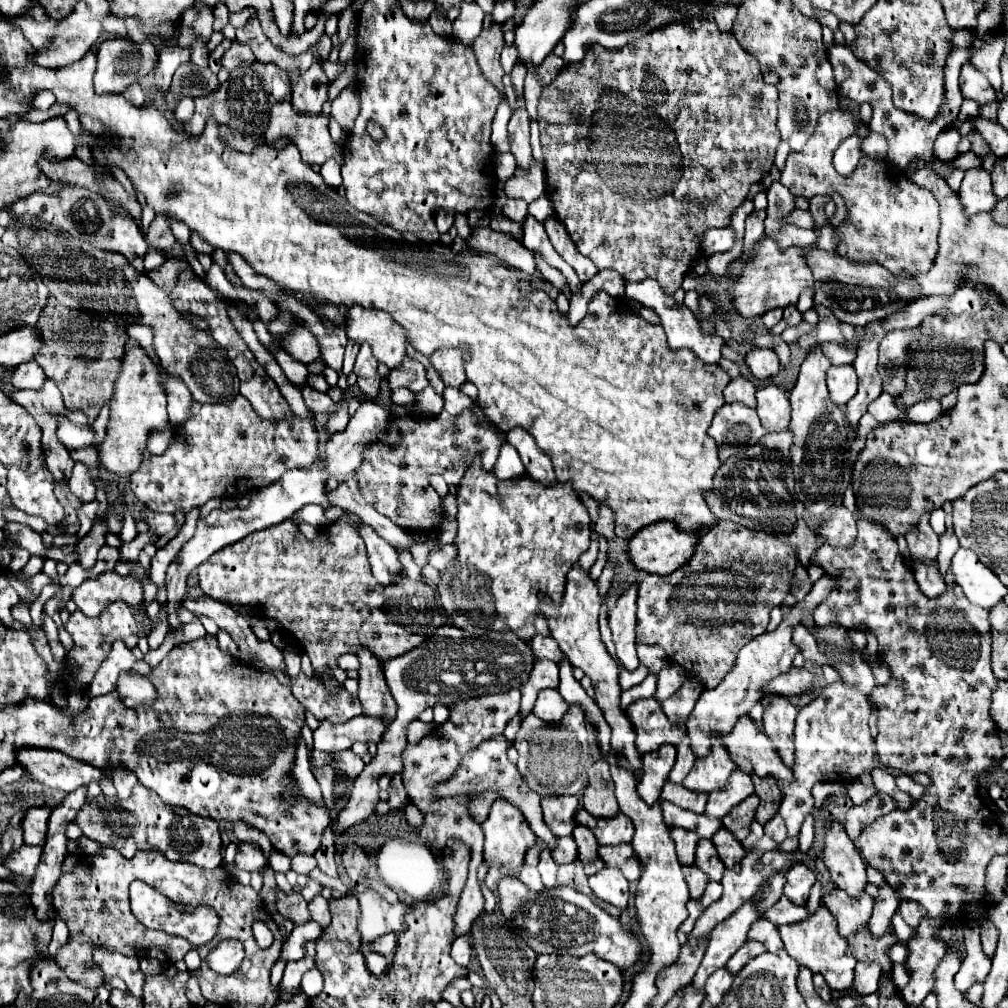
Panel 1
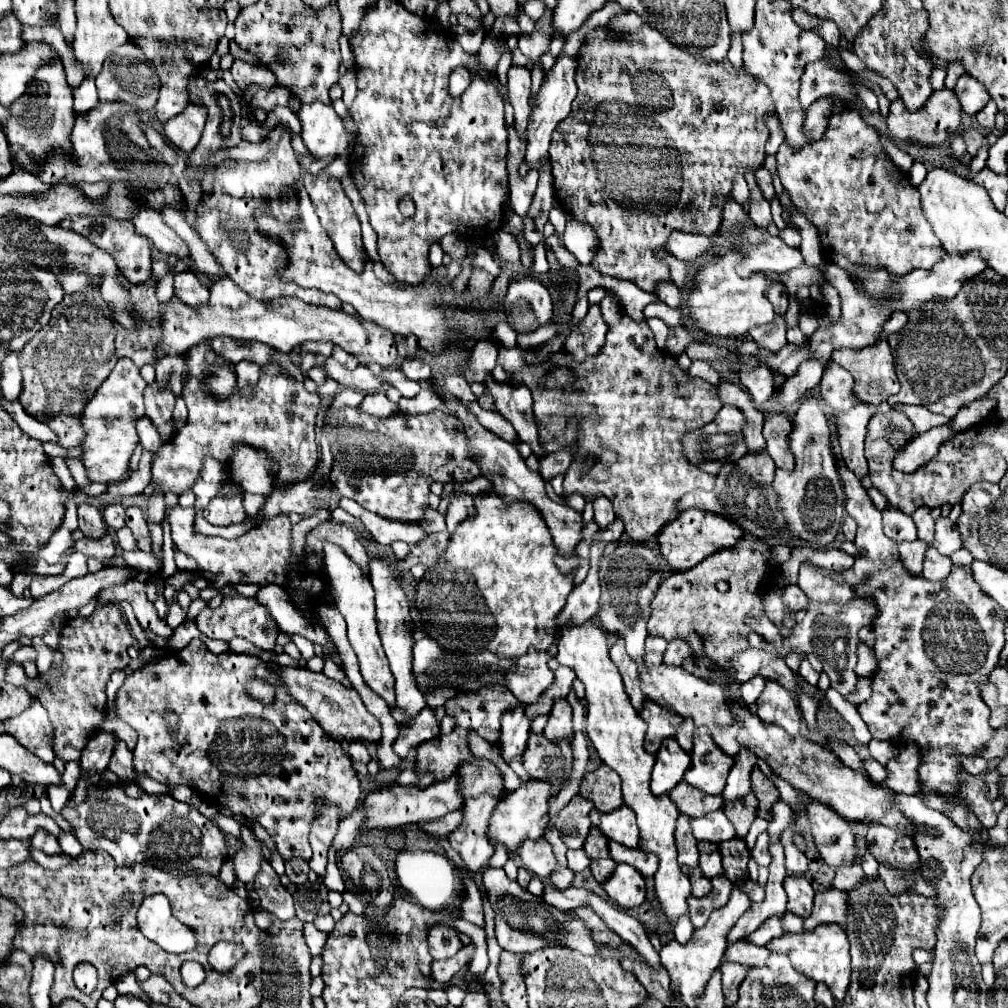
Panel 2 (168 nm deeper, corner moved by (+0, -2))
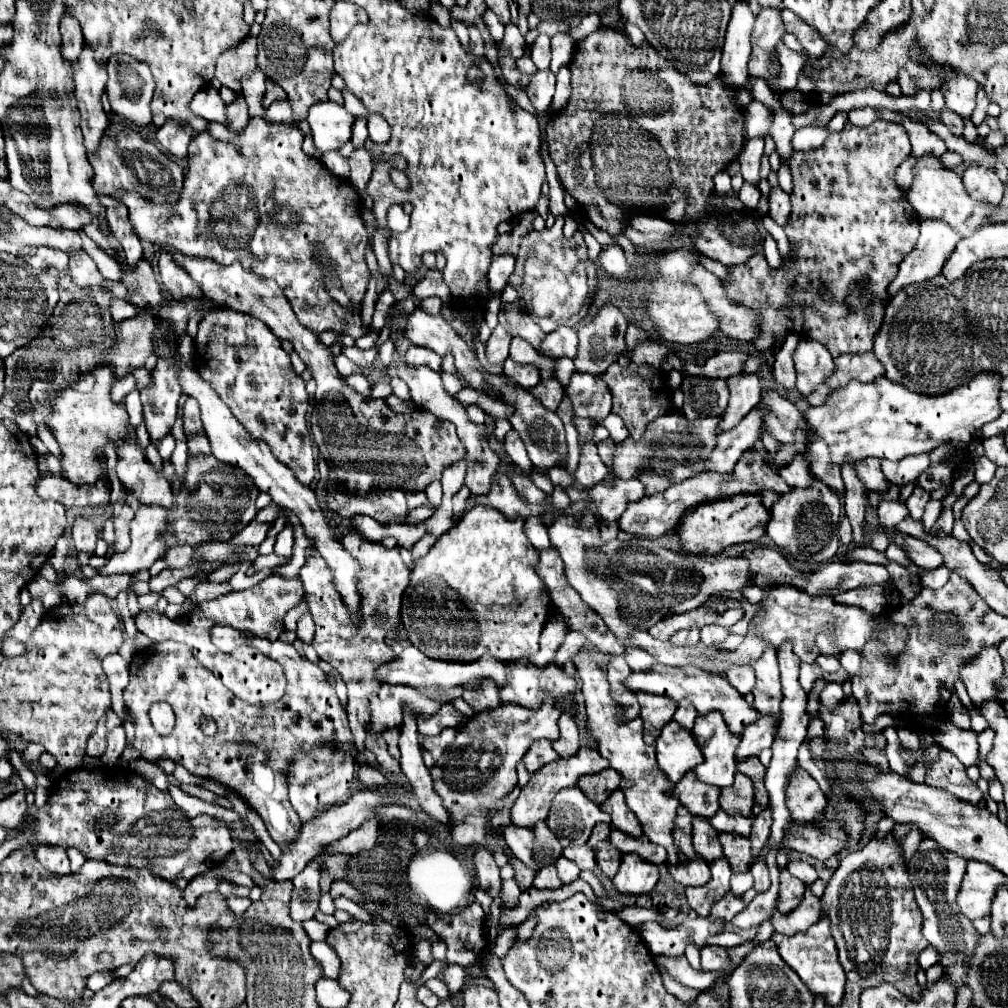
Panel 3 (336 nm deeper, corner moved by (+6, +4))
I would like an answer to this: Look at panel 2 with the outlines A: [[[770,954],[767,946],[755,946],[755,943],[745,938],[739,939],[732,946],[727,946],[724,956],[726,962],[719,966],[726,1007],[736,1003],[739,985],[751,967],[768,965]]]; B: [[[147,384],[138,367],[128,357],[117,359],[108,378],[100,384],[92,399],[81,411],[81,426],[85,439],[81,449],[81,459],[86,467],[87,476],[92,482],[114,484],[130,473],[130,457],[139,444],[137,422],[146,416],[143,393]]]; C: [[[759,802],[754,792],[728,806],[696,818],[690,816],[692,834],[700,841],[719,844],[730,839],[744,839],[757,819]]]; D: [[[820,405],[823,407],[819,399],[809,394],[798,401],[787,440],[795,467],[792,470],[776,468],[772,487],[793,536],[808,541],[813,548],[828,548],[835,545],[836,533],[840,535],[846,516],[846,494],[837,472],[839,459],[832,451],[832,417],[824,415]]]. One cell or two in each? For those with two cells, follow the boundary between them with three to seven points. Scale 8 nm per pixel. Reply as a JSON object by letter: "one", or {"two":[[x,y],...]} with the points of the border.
{"A":{"two":[[725,962],[738,963],[751,966]]},"B":"one","C":{"two":[[723,808],[722,810],[731,823],[737,837]]},"D":"one"}

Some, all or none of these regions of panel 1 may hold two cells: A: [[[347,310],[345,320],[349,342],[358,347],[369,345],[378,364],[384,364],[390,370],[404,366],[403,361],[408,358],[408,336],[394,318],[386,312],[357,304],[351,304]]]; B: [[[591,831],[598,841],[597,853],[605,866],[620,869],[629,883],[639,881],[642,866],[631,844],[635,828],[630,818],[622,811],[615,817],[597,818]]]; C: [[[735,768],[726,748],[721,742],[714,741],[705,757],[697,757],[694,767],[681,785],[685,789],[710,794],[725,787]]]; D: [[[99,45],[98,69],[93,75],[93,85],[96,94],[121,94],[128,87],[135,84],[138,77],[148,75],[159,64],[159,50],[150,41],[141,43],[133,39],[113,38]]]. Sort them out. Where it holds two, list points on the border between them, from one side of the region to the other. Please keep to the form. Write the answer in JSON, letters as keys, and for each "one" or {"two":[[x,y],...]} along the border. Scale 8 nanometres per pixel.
{"A":"one","B":{"two":[[630,844],[621,843],[599,846]]},"C":"one","D":"one"}

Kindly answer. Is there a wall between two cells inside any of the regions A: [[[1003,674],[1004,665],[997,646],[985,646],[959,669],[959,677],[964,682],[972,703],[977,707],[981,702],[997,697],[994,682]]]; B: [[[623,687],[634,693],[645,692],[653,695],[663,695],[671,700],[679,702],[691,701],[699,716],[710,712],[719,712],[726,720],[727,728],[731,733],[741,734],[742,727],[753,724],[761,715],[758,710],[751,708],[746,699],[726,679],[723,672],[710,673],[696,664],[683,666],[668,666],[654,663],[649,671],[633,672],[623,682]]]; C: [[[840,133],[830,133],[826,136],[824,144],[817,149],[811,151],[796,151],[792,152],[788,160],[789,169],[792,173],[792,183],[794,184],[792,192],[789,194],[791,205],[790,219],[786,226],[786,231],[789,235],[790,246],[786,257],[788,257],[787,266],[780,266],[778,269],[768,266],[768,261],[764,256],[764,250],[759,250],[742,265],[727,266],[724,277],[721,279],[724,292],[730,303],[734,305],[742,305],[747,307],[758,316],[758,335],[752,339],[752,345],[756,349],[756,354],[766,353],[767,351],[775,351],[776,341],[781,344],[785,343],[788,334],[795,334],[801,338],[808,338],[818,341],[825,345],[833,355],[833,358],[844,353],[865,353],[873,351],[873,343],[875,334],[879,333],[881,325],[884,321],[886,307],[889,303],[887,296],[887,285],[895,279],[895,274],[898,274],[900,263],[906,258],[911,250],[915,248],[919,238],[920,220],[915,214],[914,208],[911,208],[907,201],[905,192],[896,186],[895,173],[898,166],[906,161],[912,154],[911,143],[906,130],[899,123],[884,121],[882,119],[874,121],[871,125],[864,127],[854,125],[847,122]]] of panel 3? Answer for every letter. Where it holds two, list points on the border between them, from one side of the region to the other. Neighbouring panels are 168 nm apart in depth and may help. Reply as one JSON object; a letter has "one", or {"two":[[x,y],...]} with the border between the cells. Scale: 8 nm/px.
{"A":"one","B":"one","C":"one"}

